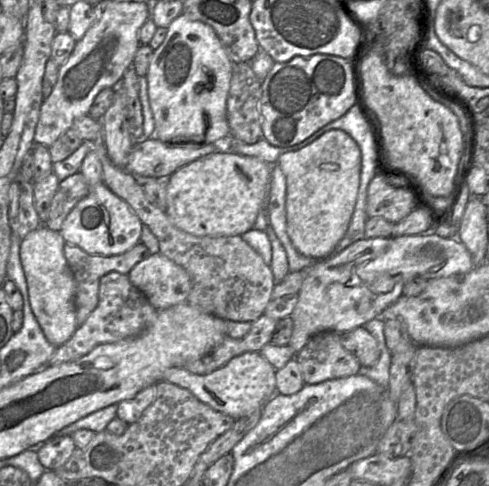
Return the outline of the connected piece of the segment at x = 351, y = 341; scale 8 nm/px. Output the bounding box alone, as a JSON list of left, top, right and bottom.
[340,327,380,367]

